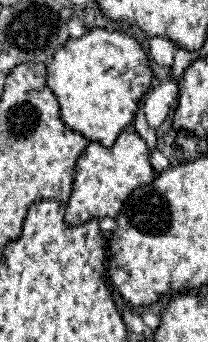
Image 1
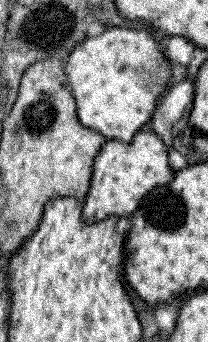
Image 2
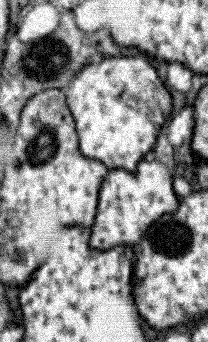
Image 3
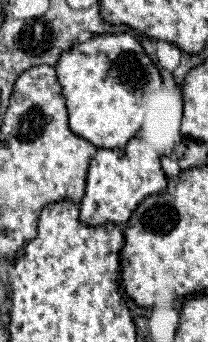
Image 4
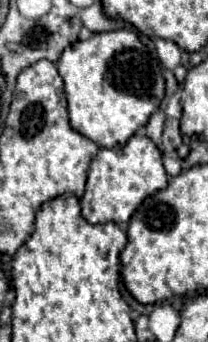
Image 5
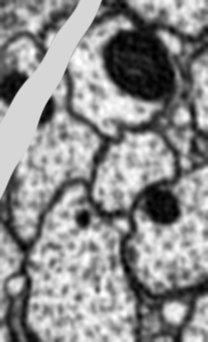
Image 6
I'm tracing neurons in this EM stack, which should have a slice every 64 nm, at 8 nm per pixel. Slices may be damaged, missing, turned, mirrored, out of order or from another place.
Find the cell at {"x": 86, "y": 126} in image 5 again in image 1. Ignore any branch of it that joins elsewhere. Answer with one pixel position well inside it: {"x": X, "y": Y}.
{"x": 100, "y": 80}

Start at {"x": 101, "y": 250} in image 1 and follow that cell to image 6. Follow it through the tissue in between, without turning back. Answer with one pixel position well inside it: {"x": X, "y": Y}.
{"x": 81, "y": 305}

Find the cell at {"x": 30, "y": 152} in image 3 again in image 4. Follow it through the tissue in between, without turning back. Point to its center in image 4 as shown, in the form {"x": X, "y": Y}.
{"x": 38, "y": 161}

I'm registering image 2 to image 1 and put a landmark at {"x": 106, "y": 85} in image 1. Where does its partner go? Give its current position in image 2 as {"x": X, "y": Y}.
{"x": 121, "y": 85}

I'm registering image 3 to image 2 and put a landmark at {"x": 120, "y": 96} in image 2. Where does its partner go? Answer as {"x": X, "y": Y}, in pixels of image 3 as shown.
{"x": 120, "y": 127}

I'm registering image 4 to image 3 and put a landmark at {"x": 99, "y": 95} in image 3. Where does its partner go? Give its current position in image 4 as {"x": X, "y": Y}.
{"x": 87, "y": 75}

